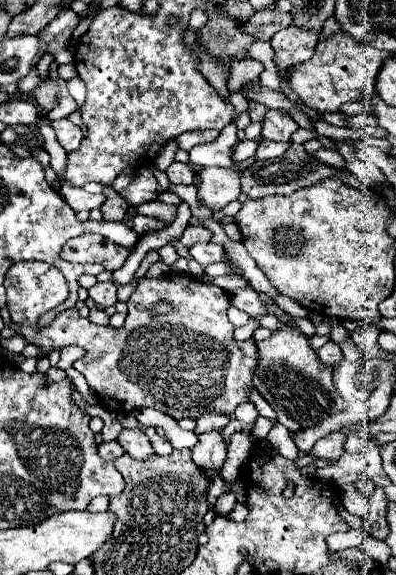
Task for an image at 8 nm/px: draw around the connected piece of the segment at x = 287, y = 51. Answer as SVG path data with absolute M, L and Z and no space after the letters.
M287 27L287 29L279 31L279 33L275 33L273 39L271 39L271 47L275 51L273 59L275 59L275 65L277 65L277 75L281 79L281 91L295 105L301 105L303 101L289 89L287 73L289 73L289 69L293 65L299 65L299 63L311 59L311 55L315 53L317 35L319 33L313 33L313 31Z

